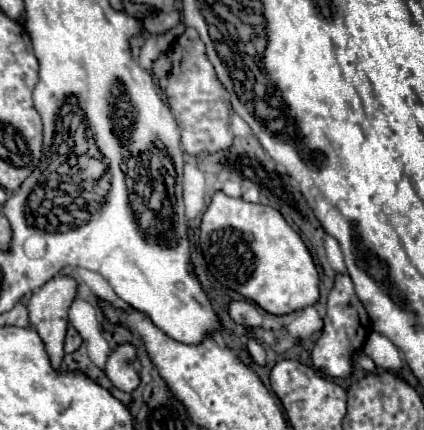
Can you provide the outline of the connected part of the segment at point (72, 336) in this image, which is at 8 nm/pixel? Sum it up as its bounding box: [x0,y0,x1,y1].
[64,326,82,352]

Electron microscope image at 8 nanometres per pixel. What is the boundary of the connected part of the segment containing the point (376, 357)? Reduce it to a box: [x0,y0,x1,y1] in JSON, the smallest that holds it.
[362,332,402,372]

